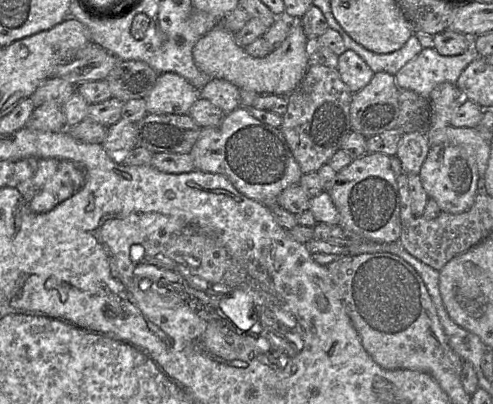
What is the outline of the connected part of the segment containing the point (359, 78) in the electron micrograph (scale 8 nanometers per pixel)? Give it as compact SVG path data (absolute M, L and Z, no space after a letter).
M350 49L338 56L337 70L353 94L363 89L375 74L362 58Z

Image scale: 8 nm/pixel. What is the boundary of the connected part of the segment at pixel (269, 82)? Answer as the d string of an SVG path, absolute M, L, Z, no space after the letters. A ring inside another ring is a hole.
M292 20L292 26L285 40L278 48L262 58L254 58L246 53L244 48L239 47L235 43L234 34L218 23L202 36L192 51L197 68L209 75L211 79L223 79L240 90L258 94L287 96L299 85L309 67L306 52L308 38L299 20Z

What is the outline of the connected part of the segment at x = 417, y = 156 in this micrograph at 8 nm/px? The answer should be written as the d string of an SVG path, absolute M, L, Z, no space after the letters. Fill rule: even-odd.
M425 132L404 133L395 156L400 160L405 174L419 175L429 149Z

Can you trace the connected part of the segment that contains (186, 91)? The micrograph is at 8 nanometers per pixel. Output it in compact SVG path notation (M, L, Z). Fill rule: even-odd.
M167 72L159 74L153 88L143 99L149 114L184 115L198 98L199 90L185 78Z

